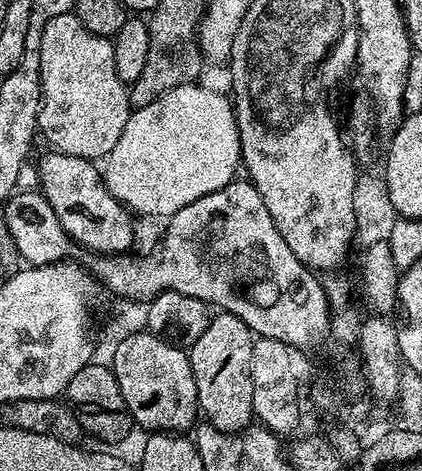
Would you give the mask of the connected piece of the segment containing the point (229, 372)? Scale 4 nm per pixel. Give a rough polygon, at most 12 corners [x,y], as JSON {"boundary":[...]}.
{"boundary":[[211,315],[188,359],[207,425],[253,425],[254,335]]}

